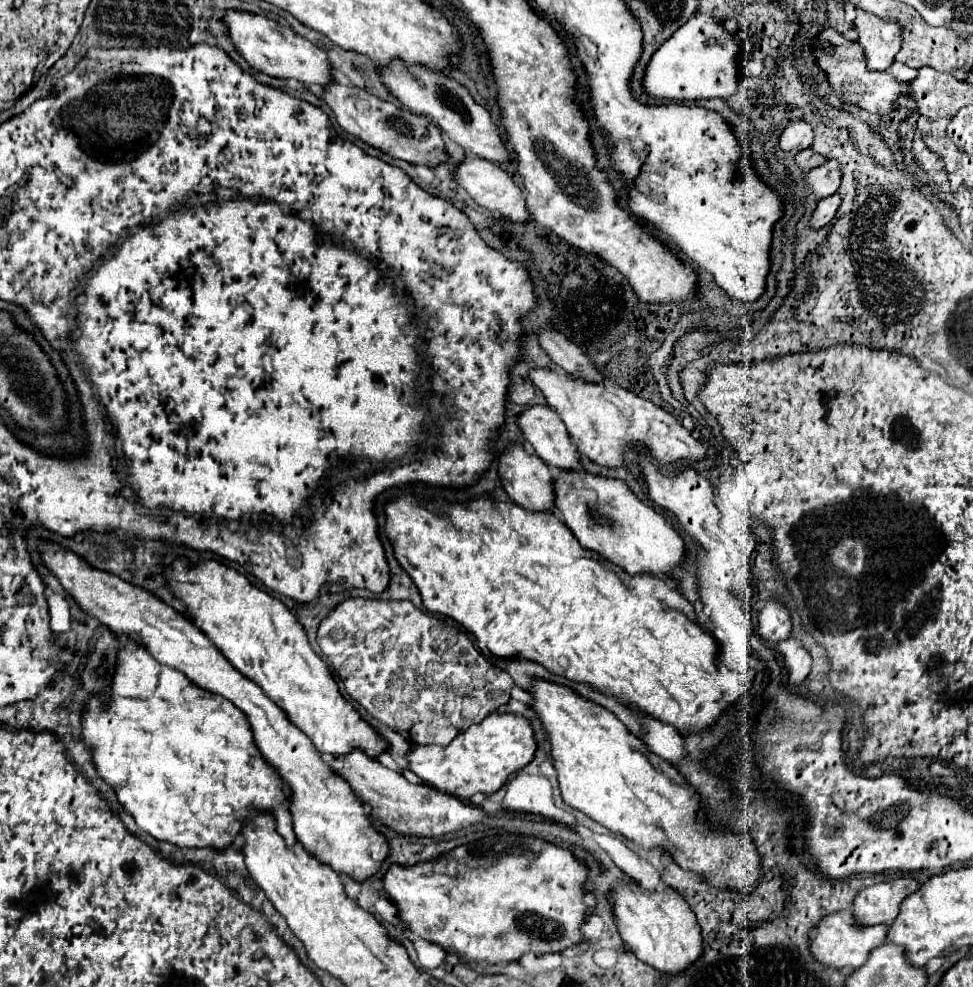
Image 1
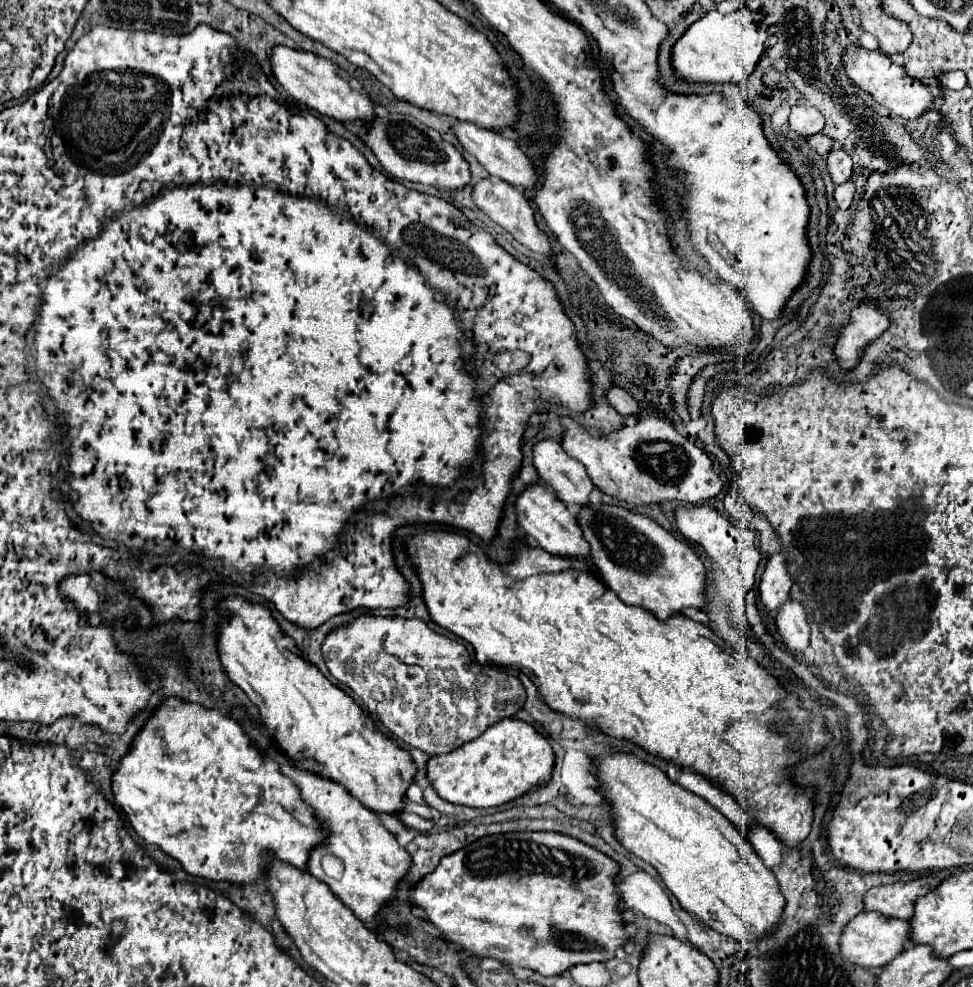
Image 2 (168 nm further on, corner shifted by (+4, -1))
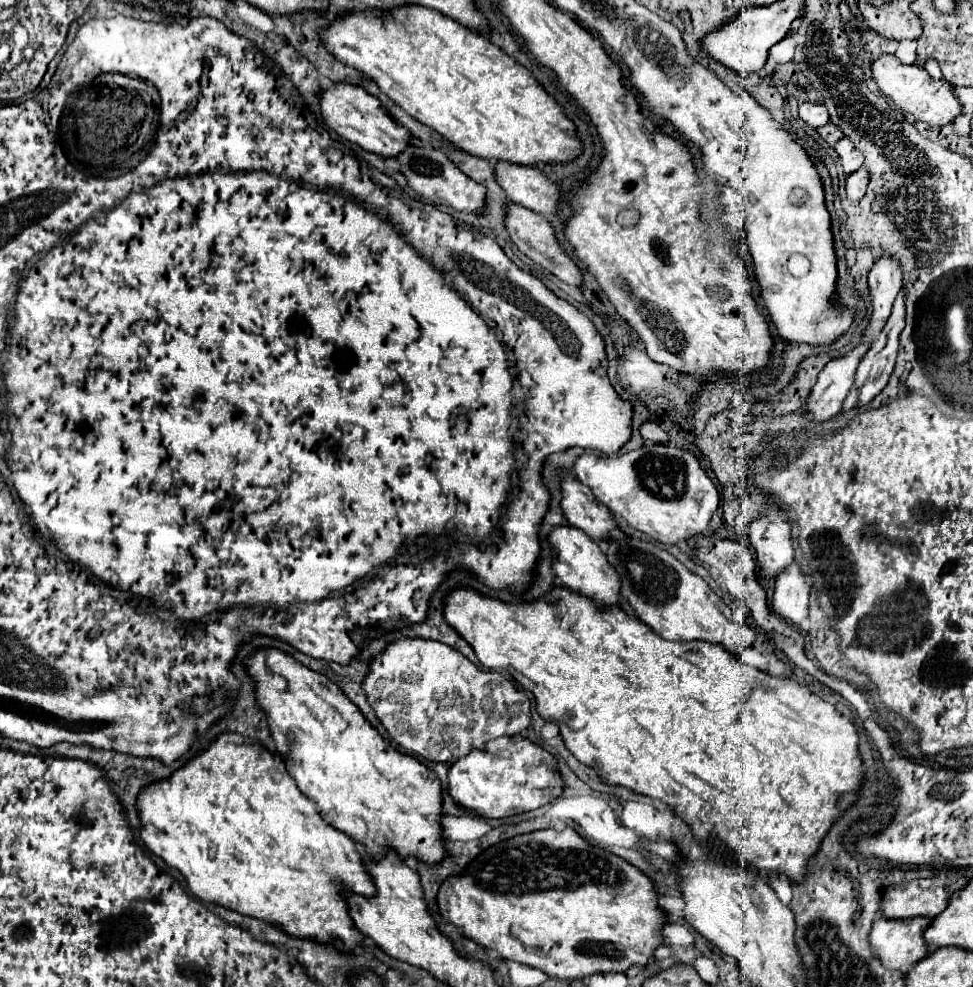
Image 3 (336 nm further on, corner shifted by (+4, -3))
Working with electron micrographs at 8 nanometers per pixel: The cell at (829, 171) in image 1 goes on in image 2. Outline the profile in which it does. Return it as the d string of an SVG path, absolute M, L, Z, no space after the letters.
M832 149L828 153L828 171L830 171L830 179L832 183L838 187L840 183L846 183L850 181L850 175L852 175L852 159L842 151L842 149Z

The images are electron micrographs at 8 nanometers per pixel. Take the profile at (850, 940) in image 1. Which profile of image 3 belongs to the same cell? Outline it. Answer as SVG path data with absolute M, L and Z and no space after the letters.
M882 917L874 921L870 933L872 951L888 969L906 971L930 953L930 947L924 941L924 931L930 923L930 917L914 917L908 921Z

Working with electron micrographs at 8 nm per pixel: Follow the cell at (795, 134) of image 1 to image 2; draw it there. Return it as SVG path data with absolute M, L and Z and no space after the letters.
M792 107L790 129L808 139L810 135L816 135L824 129L824 117L814 107Z

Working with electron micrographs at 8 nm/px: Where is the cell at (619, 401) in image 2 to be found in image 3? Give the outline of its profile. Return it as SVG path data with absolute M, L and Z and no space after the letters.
M646 421L646 423L642 425L640 433L642 433L642 437L644 437L646 441L650 441L650 443L668 443L668 435L666 435L656 423L652 423L652 421Z

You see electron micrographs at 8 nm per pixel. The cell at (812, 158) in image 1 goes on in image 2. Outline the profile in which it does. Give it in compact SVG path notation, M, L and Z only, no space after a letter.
M818 133L818 135L812 135L812 137L808 139L808 145L810 145L810 149L814 149L818 155L828 155L830 149L832 149L832 145L834 145L834 141L832 141L830 137Z

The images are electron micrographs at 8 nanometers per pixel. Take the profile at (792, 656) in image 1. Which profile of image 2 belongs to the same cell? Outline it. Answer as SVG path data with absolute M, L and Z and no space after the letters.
M786 601L776 617L776 627L780 641L792 653L804 653L810 641L810 627L806 611L796 601Z

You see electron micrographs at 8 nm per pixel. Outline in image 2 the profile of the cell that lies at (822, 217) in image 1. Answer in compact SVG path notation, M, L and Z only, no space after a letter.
M846 181L846 183L842 183L842 185L836 187L836 191L834 191L834 201L836 201L838 209L846 211L846 209L850 207L850 203L852 203L852 195L854 195L854 189L856 189L856 187L854 187L852 181Z

